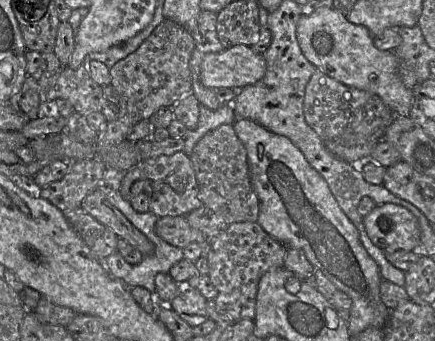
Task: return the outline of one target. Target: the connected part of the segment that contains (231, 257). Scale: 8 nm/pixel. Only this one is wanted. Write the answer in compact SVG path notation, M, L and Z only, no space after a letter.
M257 222L232 223L210 240L208 276L217 291L213 301L221 317L233 322L254 319L259 281L271 268L284 266L286 250L284 244L272 238Z

